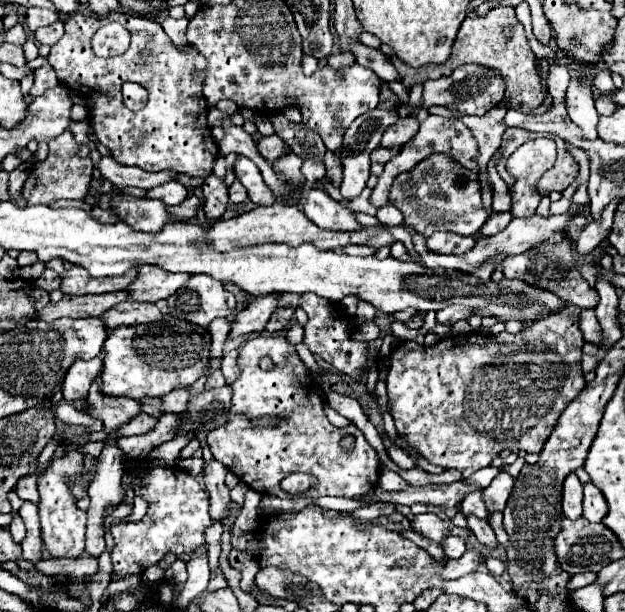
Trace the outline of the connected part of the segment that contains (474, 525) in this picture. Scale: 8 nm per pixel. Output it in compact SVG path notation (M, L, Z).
M469 516L467 526L469 526L469 530L477 536L479 544L483 544L487 550L499 548L499 542L497 542L497 538L495 538L495 532L493 532L493 528L487 524L487 520L477 520L475 516Z

